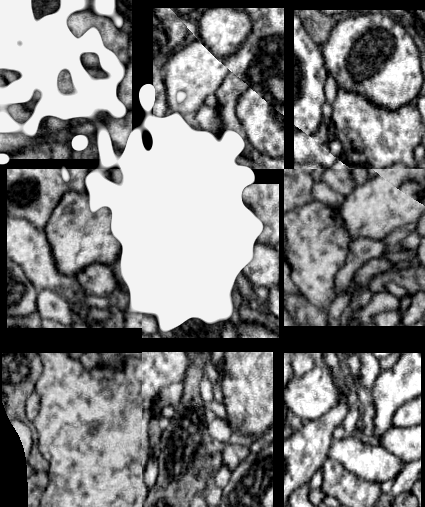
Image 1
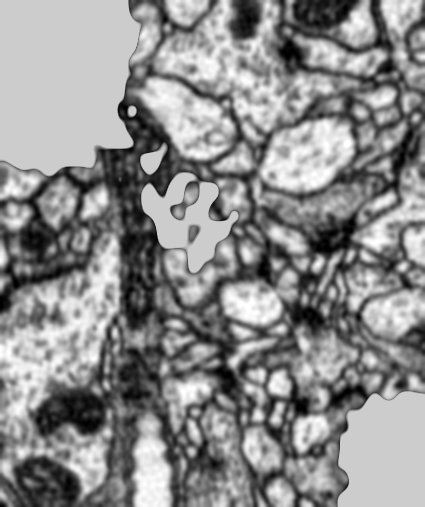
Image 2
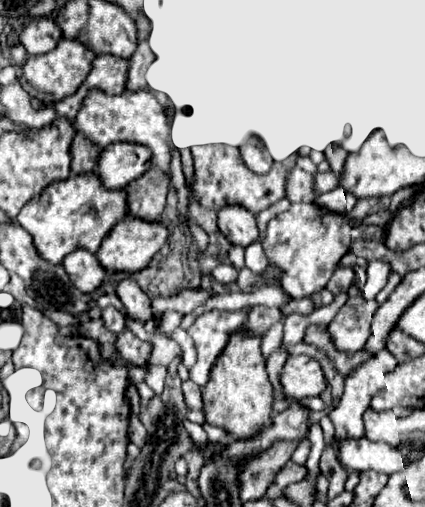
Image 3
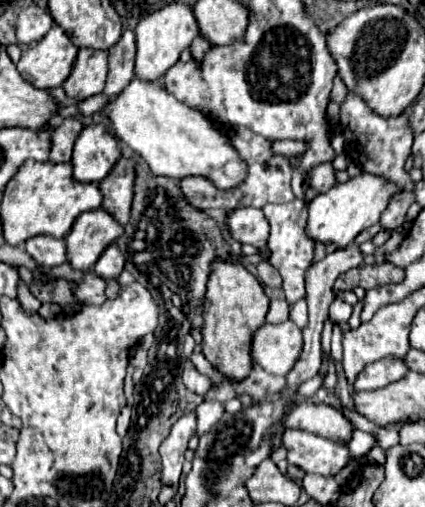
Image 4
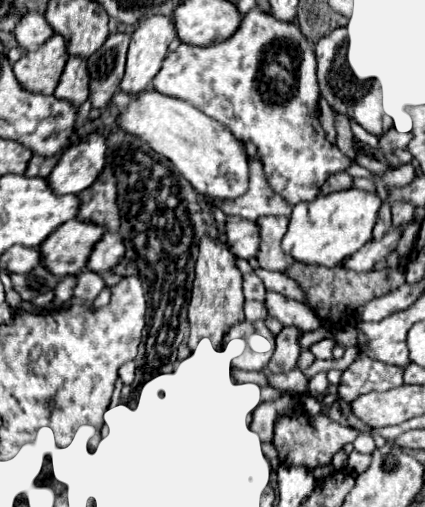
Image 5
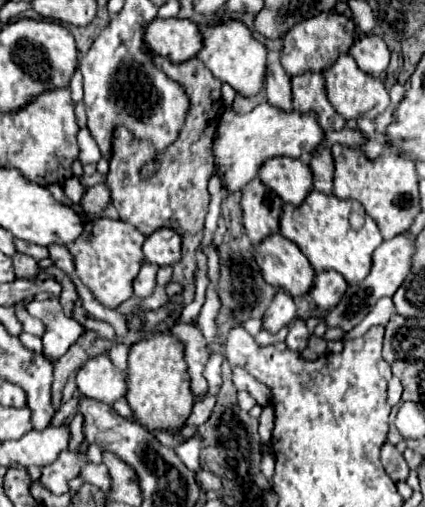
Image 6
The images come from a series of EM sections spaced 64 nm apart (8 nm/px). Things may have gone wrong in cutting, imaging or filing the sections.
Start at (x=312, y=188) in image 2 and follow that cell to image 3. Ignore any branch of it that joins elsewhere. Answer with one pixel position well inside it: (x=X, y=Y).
(x=397, y=156)

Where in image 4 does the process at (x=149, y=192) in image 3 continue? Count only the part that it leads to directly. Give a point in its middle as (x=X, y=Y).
(x=117, y=189)

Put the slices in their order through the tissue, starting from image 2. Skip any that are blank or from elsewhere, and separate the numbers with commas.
2, 5, 4, 1, 6, 3

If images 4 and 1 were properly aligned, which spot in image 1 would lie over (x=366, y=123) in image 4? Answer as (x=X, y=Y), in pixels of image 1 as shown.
(x=368, y=126)

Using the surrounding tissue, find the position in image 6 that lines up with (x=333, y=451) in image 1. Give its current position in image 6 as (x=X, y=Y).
(x=84, y=432)

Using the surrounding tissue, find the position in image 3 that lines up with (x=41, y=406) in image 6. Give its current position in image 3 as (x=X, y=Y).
(x=353, y=408)

